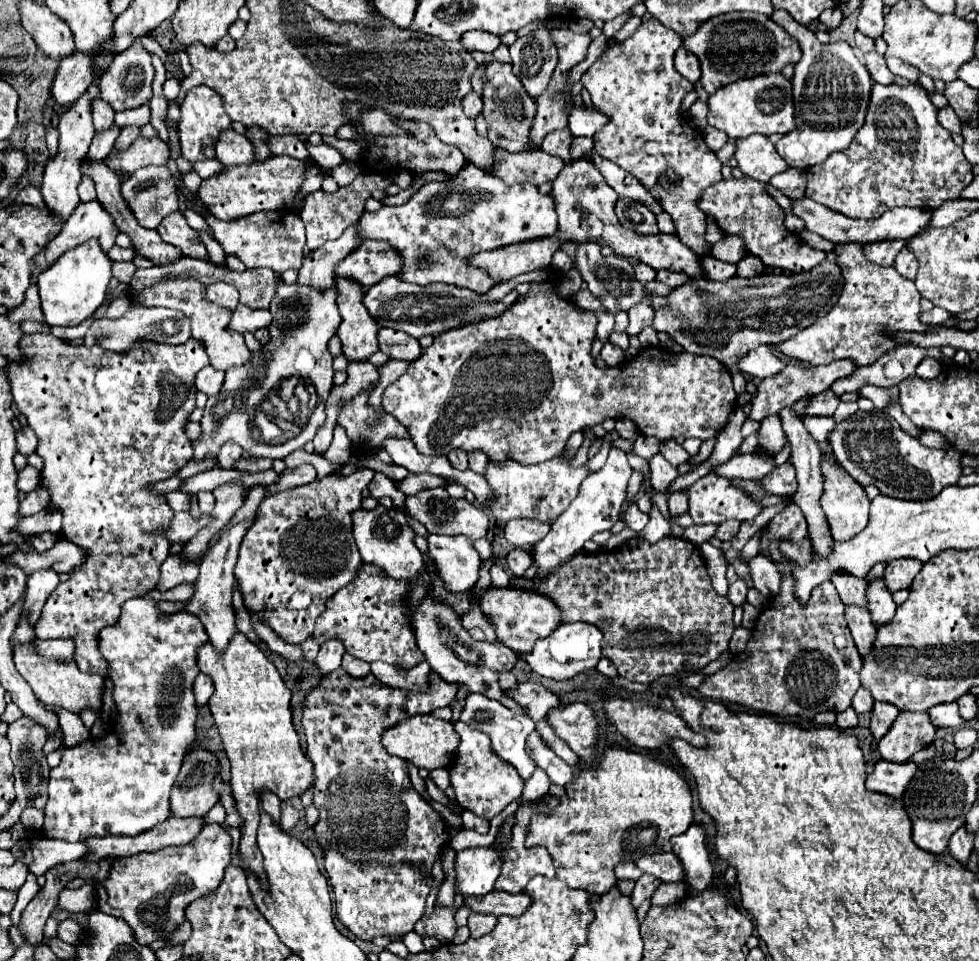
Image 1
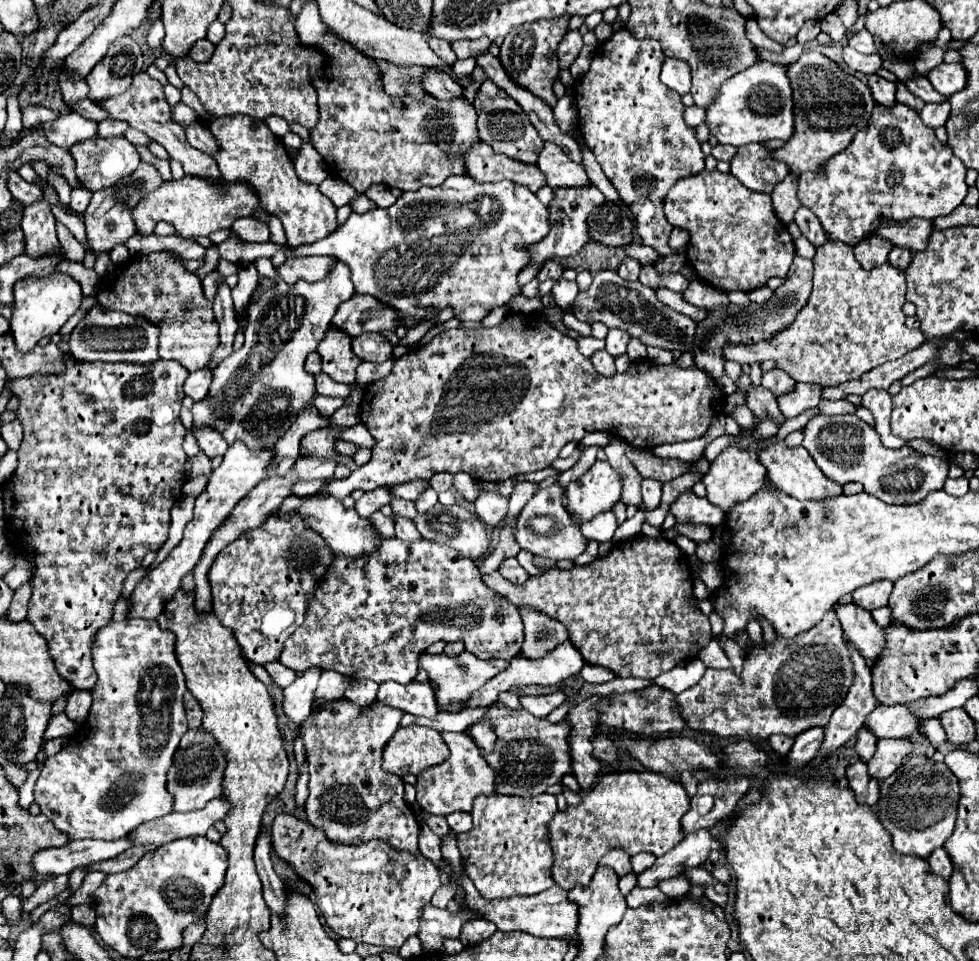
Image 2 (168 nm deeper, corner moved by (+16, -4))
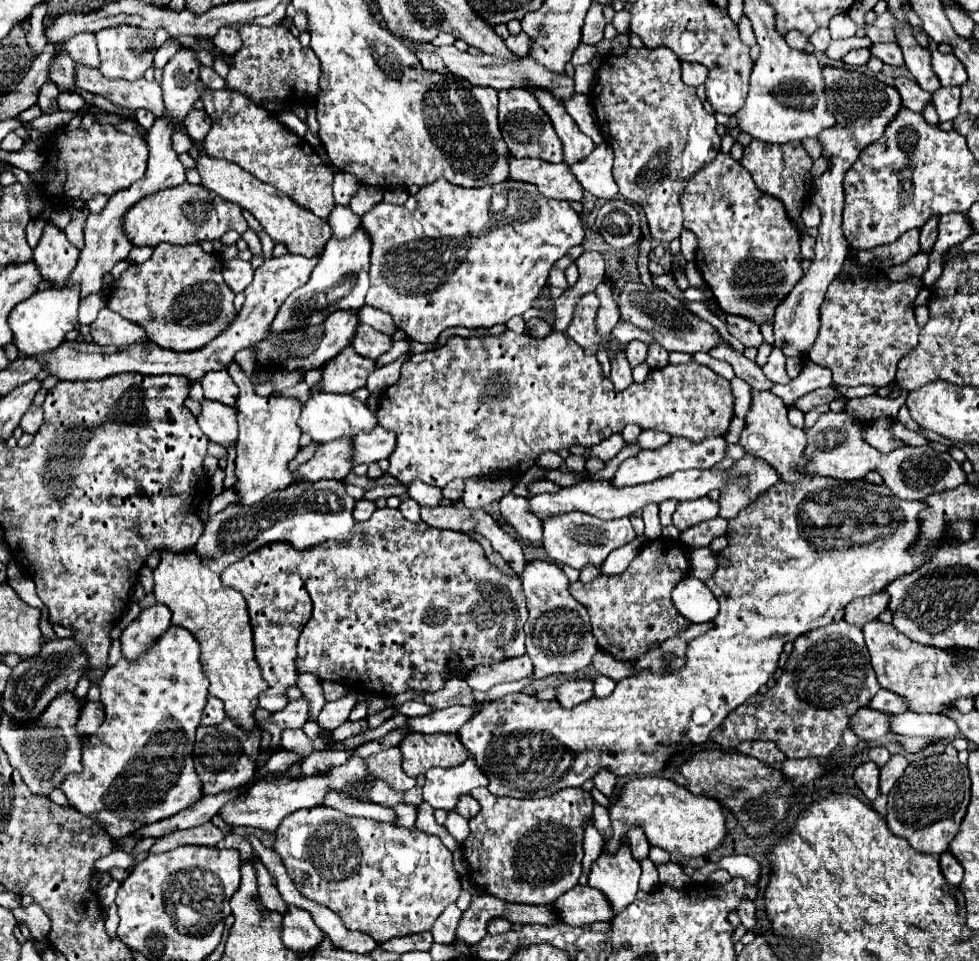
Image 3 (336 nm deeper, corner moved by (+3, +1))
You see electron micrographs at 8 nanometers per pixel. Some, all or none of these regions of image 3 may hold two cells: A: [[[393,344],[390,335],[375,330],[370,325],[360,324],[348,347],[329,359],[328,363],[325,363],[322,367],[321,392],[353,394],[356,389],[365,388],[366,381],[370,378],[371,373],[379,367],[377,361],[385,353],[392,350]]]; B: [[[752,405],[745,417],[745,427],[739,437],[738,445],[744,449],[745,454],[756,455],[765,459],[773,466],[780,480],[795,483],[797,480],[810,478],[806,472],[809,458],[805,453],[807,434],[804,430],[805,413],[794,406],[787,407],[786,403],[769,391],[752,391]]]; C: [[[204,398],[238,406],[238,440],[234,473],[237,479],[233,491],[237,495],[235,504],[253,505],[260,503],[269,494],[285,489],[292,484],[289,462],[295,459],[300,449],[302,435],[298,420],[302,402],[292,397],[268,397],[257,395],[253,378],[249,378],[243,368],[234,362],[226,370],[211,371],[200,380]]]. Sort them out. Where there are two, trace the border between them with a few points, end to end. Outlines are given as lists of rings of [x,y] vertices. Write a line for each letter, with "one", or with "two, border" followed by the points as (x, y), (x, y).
A: two, border (351, 344), (359, 354), (373, 358), (376, 361)
B: two, border (788, 408), (786, 410), (787, 419), (794, 426), (800, 427), (803, 430)
C: two, border (226, 370), (238, 389), (236, 403)

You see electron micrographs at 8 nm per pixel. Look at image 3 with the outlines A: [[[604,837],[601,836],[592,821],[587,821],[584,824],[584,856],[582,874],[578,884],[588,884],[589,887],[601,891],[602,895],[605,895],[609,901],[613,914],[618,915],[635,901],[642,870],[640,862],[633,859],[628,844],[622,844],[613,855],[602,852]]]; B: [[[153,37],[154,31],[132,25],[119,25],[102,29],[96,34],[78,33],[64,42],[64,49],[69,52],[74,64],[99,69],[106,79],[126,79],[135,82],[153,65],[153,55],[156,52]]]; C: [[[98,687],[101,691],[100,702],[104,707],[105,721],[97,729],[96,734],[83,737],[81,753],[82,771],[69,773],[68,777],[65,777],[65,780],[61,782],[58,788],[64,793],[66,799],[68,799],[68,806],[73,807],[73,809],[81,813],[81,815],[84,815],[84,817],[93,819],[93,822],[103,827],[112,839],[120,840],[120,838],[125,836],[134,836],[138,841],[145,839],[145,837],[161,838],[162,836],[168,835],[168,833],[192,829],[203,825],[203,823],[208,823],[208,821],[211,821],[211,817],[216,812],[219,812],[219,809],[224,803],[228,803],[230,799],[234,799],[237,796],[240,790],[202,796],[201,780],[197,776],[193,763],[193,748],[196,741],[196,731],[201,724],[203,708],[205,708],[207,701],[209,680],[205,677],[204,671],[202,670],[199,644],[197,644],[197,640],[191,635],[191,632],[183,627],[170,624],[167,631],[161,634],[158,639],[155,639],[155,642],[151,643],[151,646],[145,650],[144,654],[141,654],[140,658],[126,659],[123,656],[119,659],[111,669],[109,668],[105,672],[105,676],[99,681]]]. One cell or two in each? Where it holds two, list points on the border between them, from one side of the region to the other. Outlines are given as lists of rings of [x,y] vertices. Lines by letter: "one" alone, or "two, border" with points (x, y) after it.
A: two, border (602, 852), (590, 866), (587, 876), (588, 883)
B: two, border (95, 34), (94, 37), (100, 60), (99, 68)
C: two, border (202, 796), (191, 806), (187, 806), (175, 814), (139, 826), (132, 835)

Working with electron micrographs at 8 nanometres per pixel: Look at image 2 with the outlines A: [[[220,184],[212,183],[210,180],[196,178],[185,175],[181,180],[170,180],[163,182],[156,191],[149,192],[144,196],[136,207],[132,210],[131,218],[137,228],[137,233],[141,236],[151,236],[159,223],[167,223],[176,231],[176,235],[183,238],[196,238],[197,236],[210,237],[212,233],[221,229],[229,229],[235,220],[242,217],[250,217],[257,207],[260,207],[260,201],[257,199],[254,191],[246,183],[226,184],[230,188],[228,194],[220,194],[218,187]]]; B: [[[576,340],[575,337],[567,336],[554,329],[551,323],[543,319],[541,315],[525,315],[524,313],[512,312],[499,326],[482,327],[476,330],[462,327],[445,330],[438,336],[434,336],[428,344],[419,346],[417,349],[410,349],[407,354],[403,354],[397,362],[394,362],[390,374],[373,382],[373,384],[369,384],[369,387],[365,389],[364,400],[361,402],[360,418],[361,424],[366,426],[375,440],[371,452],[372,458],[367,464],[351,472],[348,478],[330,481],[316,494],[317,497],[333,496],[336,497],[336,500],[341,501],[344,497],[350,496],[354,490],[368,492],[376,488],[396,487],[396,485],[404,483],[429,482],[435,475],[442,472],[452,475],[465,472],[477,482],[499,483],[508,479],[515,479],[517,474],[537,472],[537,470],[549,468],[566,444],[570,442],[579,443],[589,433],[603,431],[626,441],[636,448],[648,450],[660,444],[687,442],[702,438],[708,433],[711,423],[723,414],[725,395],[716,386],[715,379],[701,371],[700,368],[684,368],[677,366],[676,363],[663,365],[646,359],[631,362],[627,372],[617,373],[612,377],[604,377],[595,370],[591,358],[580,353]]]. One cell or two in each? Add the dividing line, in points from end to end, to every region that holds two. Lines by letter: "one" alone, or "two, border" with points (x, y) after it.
A: one
B: one

